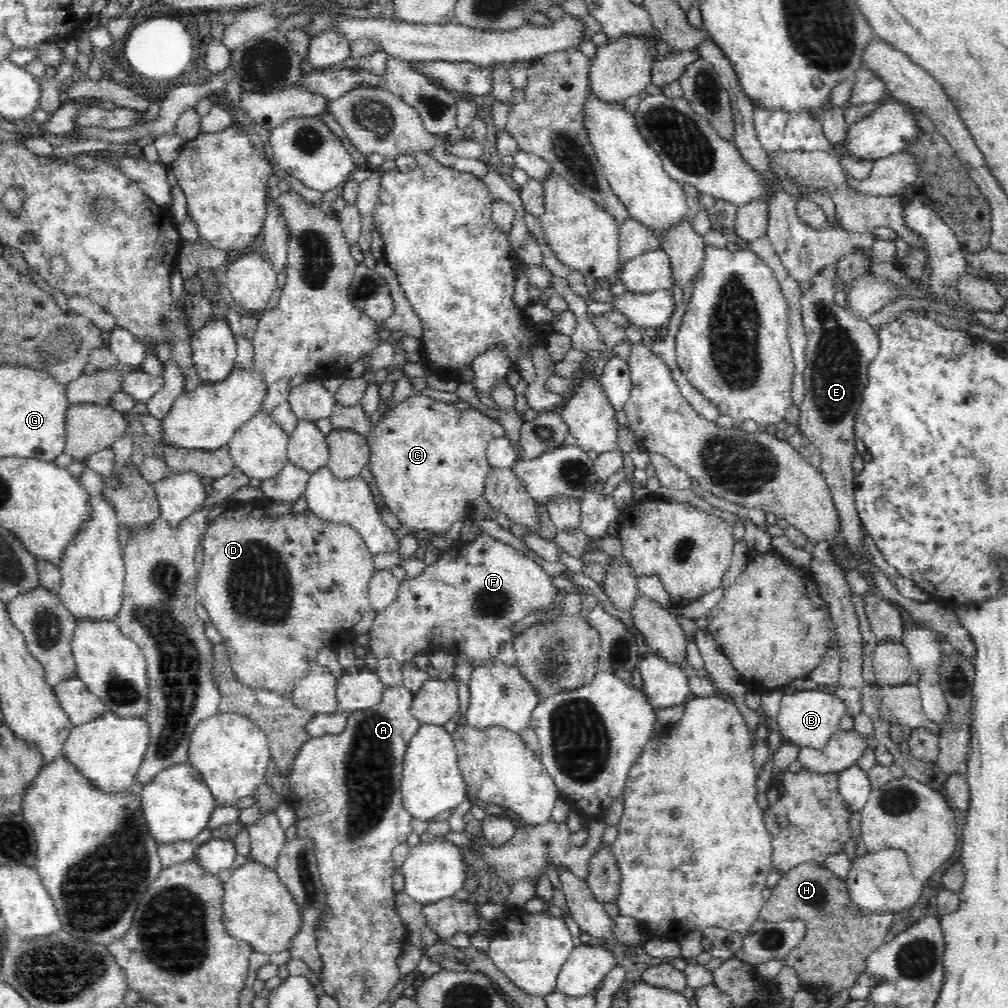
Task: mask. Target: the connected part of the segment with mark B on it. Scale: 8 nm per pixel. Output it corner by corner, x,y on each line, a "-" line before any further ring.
800,690
783,694
780,712
771,723
788,742
801,747
822,748
828,744
830,736
839,729
840,720
847,714
847,707
836,695
819,690

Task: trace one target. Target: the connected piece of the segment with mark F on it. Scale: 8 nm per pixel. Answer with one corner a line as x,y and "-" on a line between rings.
484,533
472,542
455,543
440,552
437,563
430,564
422,575
403,581
396,593
394,602
377,613
368,632
367,650
372,651
378,660
392,657
400,664
416,655
430,655
435,650
444,650
456,658
470,657
472,668
476,668
496,659
500,645
506,641
513,642
520,634
511,630
515,622
532,611
552,610
551,602
559,589
553,586
552,577
530,556

